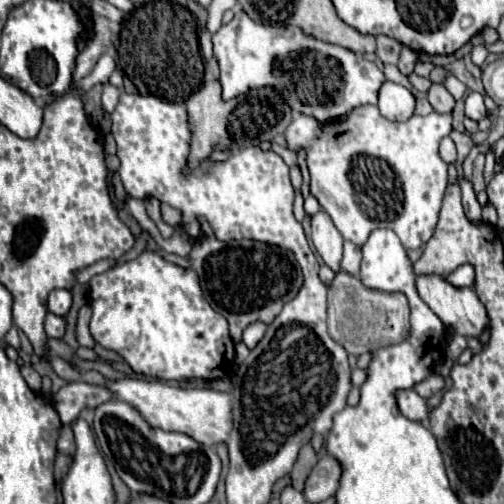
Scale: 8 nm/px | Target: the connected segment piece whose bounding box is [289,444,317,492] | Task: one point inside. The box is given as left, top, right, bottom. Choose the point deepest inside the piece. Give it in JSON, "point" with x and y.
{"point":[307,459]}

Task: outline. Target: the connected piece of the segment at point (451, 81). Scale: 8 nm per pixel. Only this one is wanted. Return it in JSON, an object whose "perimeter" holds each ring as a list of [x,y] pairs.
{"perimeter":[[[447,74],[443,86],[451,92],[451,96],[453,96],[455,100],[461,100],[461,98],[465,96],[465,90],[467,90],[467,86],[465,86],[463,82],[459,82],[459,80],[457,80],[455,76],[451,76],[451,74]]]}

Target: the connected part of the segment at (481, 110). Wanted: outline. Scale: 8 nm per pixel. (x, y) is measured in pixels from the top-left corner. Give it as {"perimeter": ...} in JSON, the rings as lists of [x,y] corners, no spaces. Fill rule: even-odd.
{"perimeter":[[[471,92],[465,98],[465,116],[473,118],[473,120],[481,120],[487,116],[487,108],[483,104],[483,94],[479,92]]]}

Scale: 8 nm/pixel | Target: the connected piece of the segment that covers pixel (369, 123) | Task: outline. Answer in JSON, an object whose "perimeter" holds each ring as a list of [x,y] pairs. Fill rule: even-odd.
{"perimeter":[[[361,106],[349,112],[343,120],[329,122],[329,124],[309,120],[309,116],[295,116],[285,130],[285,140],[289,150],[307,152],[307,164],[311,174],[311,194],[319,200],[321,210],[329,214],[335,228],[341,232],[343,240],[349,240],[361,246],[367,240],[371,230],[391,228],[409,250],[409,248],[425,246],[425,242],[429,240],[437,224],[441,196],[447,186],[447,164],[439,156],[439,142],[441,138],[449,136],[449,132],[451,132],[451,114],[441,116],[437,112],[431,112],[427,116],[411,116],[407,122],[391,122],[385,116],[381,116],[377,106]],[[359,154],[369,154],[369,156],[361,156],[363,164],[357,164],[357,168],[361,168],[359,170],[361,174],[345,176],[345,172],[349,172],[349,160]]]}

